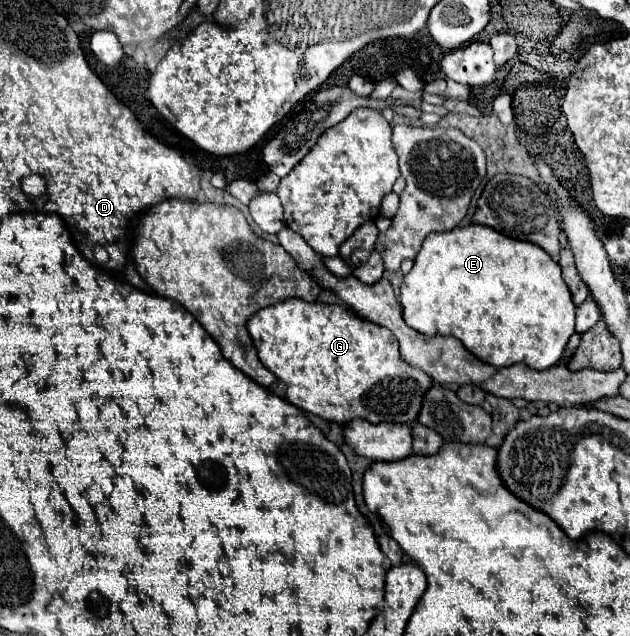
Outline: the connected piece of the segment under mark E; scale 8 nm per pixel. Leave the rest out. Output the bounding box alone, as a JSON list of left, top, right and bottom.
[401,225,575,369]

